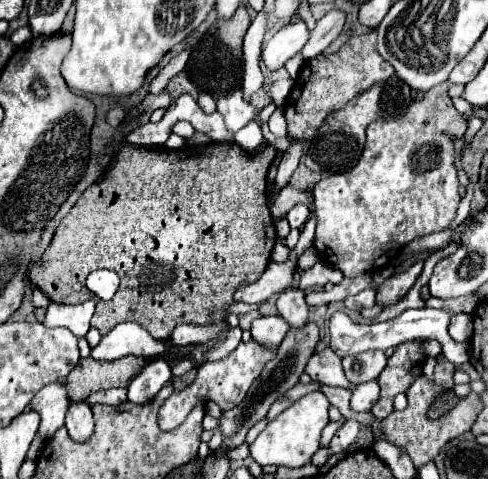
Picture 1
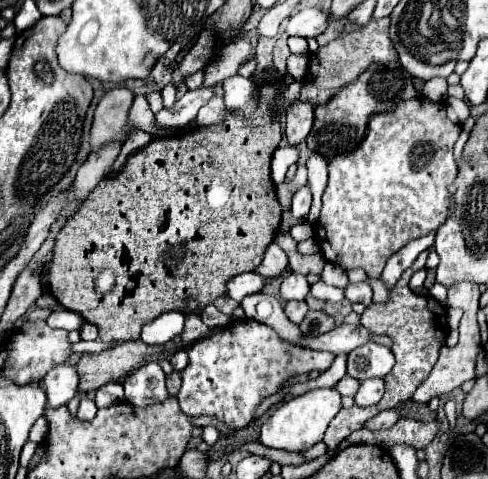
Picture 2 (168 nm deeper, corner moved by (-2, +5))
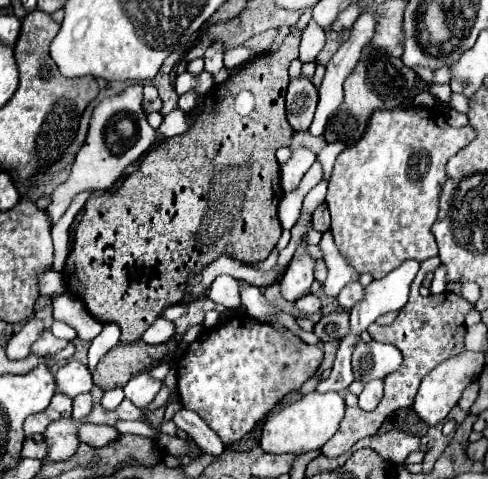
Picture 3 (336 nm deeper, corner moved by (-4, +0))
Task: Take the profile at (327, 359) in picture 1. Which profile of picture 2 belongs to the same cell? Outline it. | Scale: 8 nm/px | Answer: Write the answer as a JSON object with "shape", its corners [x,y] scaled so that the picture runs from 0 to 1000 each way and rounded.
{"shape":[[[500,664],[475,668],[459,689],[406,710],[385,731],[385,747],[385,764],[373,777],[373,810],[361,827],[373,860],[385,868],[447,868],[471,894],[492,898],[516,881],[525,848],[566,823],[594,785],[639,772],[668,777],[689,743],[582,714],[553,681]]]}

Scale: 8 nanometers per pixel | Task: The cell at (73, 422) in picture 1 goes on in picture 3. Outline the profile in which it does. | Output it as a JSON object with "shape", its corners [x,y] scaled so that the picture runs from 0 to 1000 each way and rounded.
{"shape":[[[160,825],[148,833],[148,871],[168,875],[172,866],[180,866],[180,858],[189,854],[189,829],[184,825]]]}

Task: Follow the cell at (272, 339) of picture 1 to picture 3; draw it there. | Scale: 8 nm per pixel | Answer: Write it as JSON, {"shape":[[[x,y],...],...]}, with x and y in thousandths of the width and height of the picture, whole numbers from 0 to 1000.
{"shape":[[[631,612],[631,616],[623,616],[619,624],[607,628],[607,641],[611,641],[623,658],[631,658],[631,653],[648,653],[648,649],[656,649],[656,645],[660,645],[660,633],[656,633],[656,624],[652,624],[648,616]]]}

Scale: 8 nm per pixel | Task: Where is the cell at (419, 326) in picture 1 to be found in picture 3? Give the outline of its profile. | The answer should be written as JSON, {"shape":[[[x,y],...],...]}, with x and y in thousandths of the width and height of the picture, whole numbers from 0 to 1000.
{"shape":[[[504,587],[492,591],[492,624],[496,624],[496,641],[500,649],[525,666],[525,670],[549,670],[549,658],[557,658],[566,649],[561,637],[553,637],[545,628],[545,620],[537,616],[537,603],[533,599],[520,599]]]}

